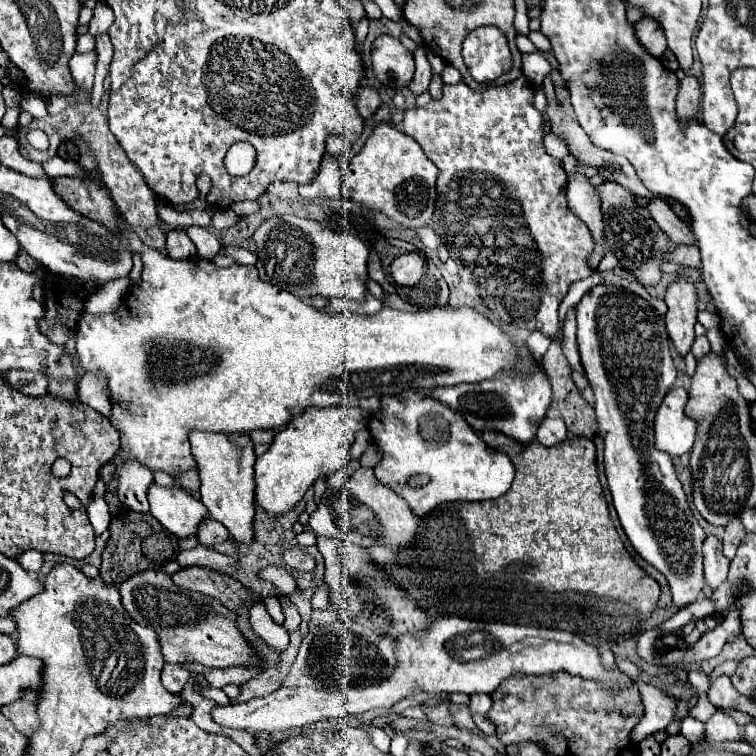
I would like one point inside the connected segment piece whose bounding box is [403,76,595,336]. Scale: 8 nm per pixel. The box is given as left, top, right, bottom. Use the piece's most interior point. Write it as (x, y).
(501, 212)

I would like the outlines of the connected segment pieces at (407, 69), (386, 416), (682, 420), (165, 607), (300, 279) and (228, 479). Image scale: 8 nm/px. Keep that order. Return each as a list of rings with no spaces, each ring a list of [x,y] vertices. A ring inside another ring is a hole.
[[[377,36],[371,50],[373,74],[389,88],[405,88],[413,80],[413,54],[393,36]]]
[[[415,390],[399,396],[383,396],[381,406],[385,410],[373,416],[369,424],[369,432],[383,452],[383,460],[375,466],[375,476],[381,484],[405,498],[417,516],[423,518],[445,502],[493,500],[509,490],[515,478],[515,466],[509,456],[485,446],[481,436],[455,410],[449,410],[449,406],[441,406],[441,402]],[[433,416],[447,420],[447,438],[433,438]],[[415,474],[427,474],[429,482],[421,488],[409,488],[407,478]]]
[[[673,388],[657,410],[655,446],[671,456],[691,452],[695,442],[697,422],[685,414],[687,398],[689,394],[685,388]]]
[[[163,570],[137,574],[119,586],[123,608],[129,616],[157,632],[159,648],[165,664],[185,664],[199,662],[209,668],[229,668],[229,666],[249,666],[255,662],[251,648],[237,630],[237,614],[227,612],[215,598],[181,590],[173,584],[171,576]]]
[[[275,216],[265,220],[255,230],[257,264],[259,276],[297,298],[309,300],[311,296],[349,298],[357,304],[367,300],[367,246],[349,234],[333,232],[323,228],[319,222],[297,218],[297,216]]]
[[[195,432],[191,436],[191,452],[199,466],[201,502],[207,506],[211,518],[221,522],[239,544],[249,546],[253,542],[253,518],[255,518],[255,470],[253,470],[255,454],[253,454],[253,444],[249,440],[249,436]]]

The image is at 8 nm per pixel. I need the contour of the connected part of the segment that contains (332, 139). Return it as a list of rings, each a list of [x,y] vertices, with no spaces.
[[[329,136],[326,140],[325,152],[331,154],[331,156],[340,156],[341,154],[345,154],[350,152],[351,148],[348,142],[340,136]]]

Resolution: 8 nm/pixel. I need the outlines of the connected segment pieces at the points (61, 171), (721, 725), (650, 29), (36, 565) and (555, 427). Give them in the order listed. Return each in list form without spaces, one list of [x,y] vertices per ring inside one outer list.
[[[59,156],[51,158],[49,162],[41,164],[43,170],[49,174],[49,178],[57,178],[57,176],[77,176],[77,178],[85,178],[85,170],[79,168],[73,160],[63,160]]]
[[[715,712],[707,724],[705,724],[705,742],[707,744],[717,744],[723,740],[741,740],[741,728],[737,726],[737,722],[725,714],[725,712]]]
[[[643,18],[635,24],[637,30],[637,38],[639,42],[653,54],[653,56],[661,56],[667,50],[667,38],[665,32],[661,30],[659,22],[653,22],[653,18]]]
[[[29,550],[29,552],[23,552],[17,556],[17,562],[21,564],[21,568],[29,574],[37,574],[41,564],[43,564],[43,554],[37,552],[37,550]]]
[[[543,418],[537,428],[537,434],[535,434],[535,440],[543,446],[559,444],[565,438],[567,438],[567,428],[561,418]]]

